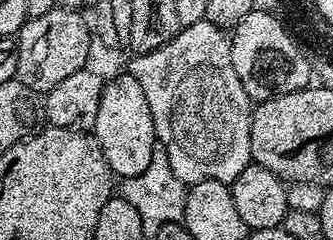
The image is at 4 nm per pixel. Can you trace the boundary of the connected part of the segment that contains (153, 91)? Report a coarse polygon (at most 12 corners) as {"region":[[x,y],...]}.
{"region":[[204,18],[128,73],[189,185],[252,162],[252,101]]}

